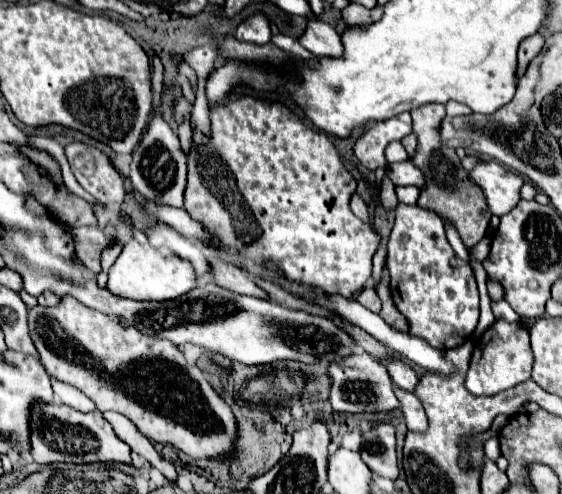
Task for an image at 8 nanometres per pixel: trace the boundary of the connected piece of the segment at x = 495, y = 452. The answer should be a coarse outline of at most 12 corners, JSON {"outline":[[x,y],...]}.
{"outline":[[492,437],[484,443],[485,455],[492,461],[501,456],[499,440]]}

